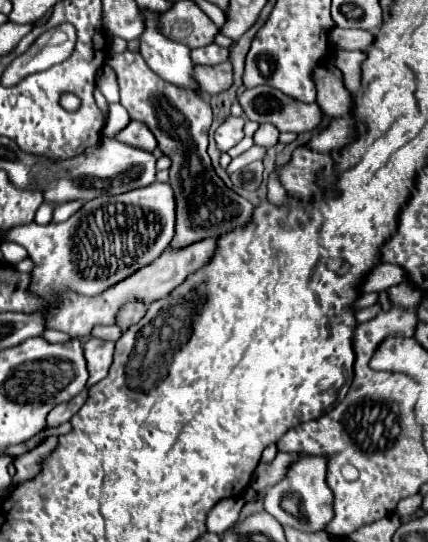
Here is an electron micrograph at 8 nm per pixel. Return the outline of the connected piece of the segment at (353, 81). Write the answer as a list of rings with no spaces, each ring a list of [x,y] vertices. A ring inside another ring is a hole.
[[[337,51],[335,65],[343,71],[347,89],[357,95],[361,91],[361,65],[367,59],[365,51]]]

